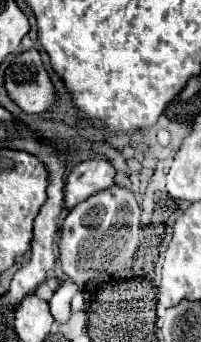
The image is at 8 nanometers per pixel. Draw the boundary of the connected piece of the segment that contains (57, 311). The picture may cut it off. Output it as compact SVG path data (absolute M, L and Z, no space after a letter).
M66 281L66 284L62 284L52 300L50 300L50 314L54 316L54 320L58 324L66 324L68 318L70 318L70 300L72 296L78 292L78 286L74 282Z

